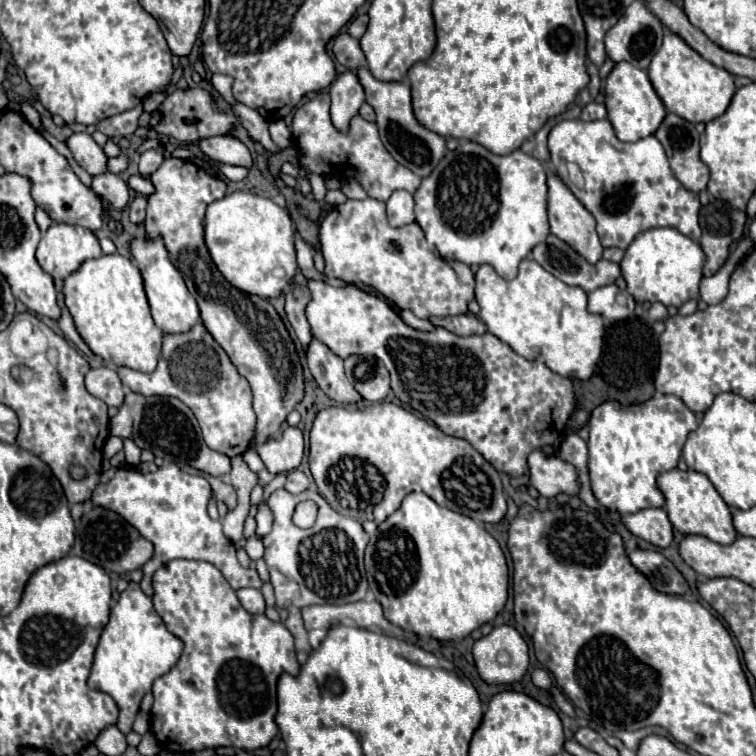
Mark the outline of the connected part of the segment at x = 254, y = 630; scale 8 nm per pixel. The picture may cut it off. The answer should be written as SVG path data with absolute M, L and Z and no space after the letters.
M172 560L168 564L164 564L162 568L156 570L154 574L154 608L158 612L158 616L164 620L166 628L170 634L174 634L176 638L182 640L184 644L184 652L178 660L178 664L164 676L160 676L156 682L154 682L154 706L152 706L152 732L156 734L158 742L162 744L164 750L168 752L200 752L200 750L206 750L206 748L216 748L216 746L234 746L234 748L244 748L244 750L256 750L256 748L262 748L262 746L268 746L270 740L278 734L278 726L274 722L274 716L276 716L276 680L280 674L288 672L292 676L298 674L300 670L300 664L296 660L296 652L294 652L294 638L292 634L288 632L288 628L282 624L282 622L272 622L268 620L264 614L248 614L238 598L236 598L236 592L232 590L232 586L224 580L222 572L208 564L208 562L196 562L196 560Z

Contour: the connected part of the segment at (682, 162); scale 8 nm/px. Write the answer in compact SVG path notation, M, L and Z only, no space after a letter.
M670 112L654 136L664 146L676 180L692 192L704 190L710 180L710 172L698 156L698 130L694 124Z

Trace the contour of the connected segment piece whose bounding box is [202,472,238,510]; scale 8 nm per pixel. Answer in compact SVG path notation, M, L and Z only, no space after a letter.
M204 472L202 476L212 484L212 490L214 490L214 494L216 494L216 500L222 500L222 502L228 506L228 510L234 510L236 504L238 504L234 488L232 488L226 480L222 480L222 478L214 478L214 476L206 474L206 472Z

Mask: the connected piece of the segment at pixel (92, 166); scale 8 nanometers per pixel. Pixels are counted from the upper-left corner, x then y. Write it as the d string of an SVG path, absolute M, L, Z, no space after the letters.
M74 132L66 140L72 156L76 162L90 174L96 176L96 172L106 172L106 154L104 150L94 142L94 138L88 132Z

